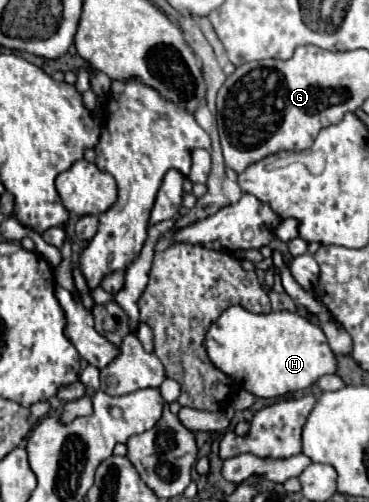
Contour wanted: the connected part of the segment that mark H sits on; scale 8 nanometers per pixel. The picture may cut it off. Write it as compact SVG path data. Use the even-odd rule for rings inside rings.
M242 305L228 307L206 331L206 351L210 361L236 383L244 383L244 389L262 399L282 397L286 393L302 391L316 383L322 375L336 371L336 357L326 341L320 327L312 325L308 319L292 311L272 311L272 313L250 313Z

